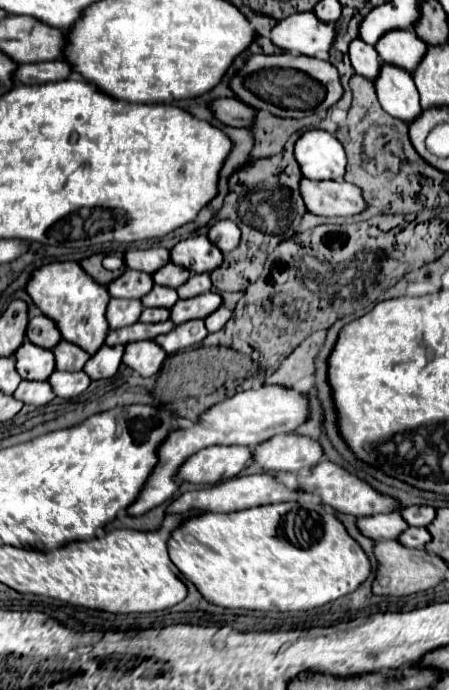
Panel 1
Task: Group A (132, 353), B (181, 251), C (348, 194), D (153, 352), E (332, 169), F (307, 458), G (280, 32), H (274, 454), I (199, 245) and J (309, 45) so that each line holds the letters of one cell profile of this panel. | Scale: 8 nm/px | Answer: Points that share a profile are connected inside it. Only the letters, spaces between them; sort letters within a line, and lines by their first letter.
A D
B I
C
E
F H
G J

